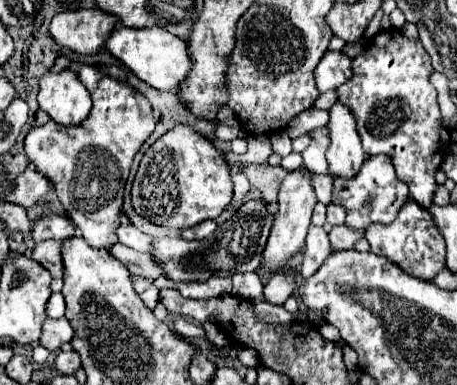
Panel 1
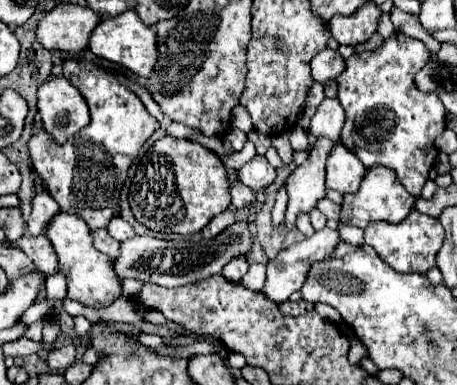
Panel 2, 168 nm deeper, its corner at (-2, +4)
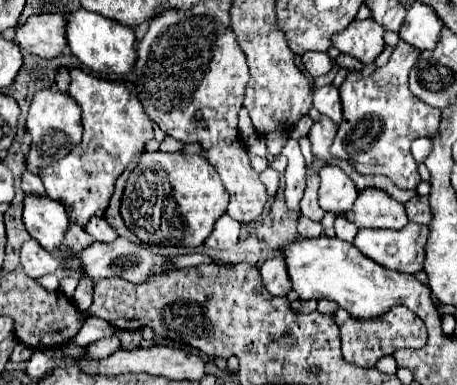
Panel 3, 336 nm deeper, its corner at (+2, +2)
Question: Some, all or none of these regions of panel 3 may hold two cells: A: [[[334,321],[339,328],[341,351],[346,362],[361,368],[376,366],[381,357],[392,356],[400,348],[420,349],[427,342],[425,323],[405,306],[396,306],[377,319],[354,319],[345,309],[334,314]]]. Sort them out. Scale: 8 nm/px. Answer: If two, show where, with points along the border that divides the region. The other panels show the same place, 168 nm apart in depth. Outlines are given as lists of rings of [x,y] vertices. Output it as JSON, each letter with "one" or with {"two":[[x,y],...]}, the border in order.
{"A":"one"}

